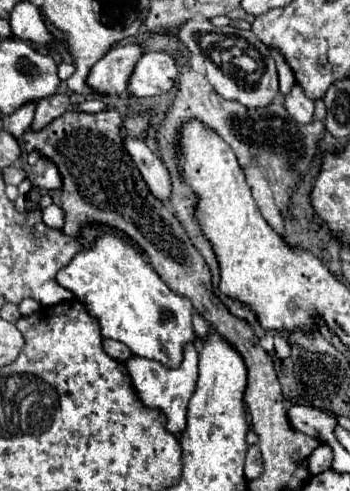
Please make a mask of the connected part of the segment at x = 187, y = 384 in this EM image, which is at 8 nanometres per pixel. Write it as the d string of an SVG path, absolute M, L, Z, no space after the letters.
M188 343L184 347L184 359L176 369L166 369L158 361L150 361L136 355L130 361L126 361L126 367L142 403L146 407L158 407L160 411L166 413L166 425L170 433L182 433L182 429L186 429L188 401L196 389L196 379L198 379L198 351L194 343Z

